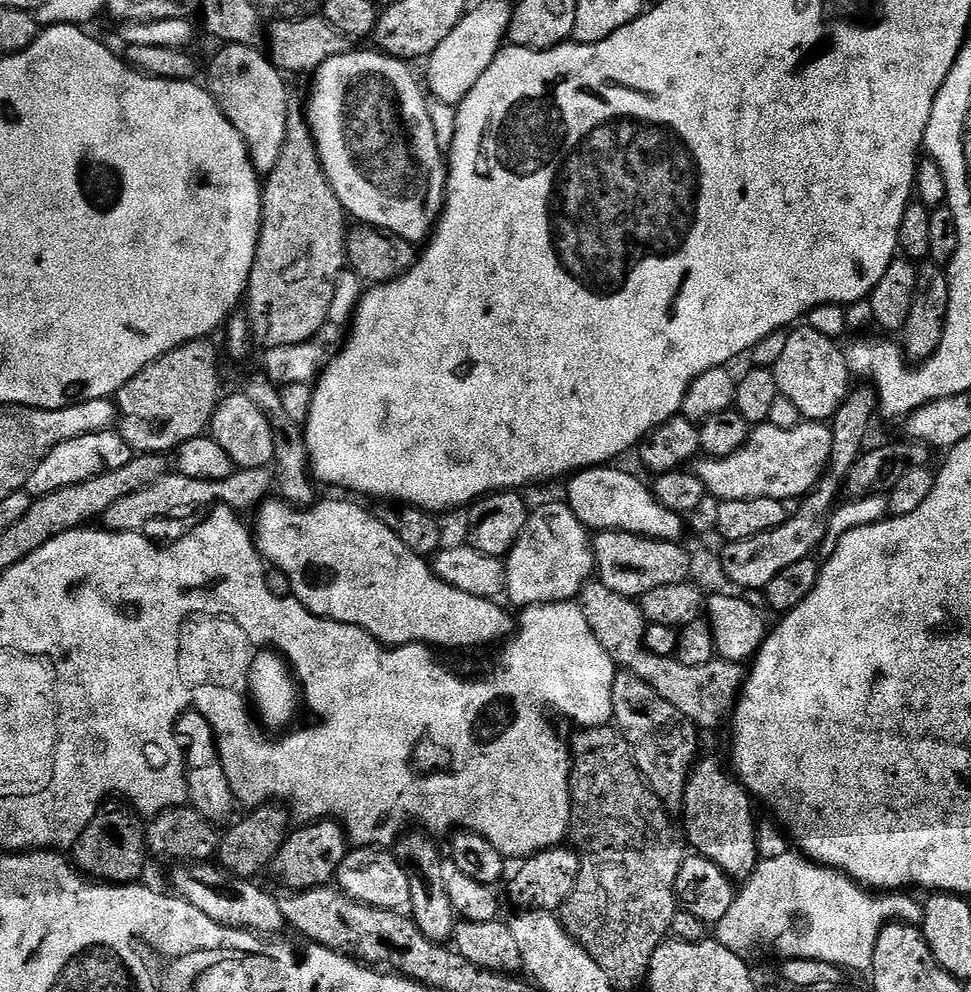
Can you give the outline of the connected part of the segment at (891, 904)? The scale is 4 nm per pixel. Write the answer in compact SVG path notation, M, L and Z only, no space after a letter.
M790 850L786 854L782 854L782 858L770 858L769 860L760 860L757 863L756 868L753 872L750 873L747 880L743 881L739 885L736 897L734 898L734 902L730 906L730 910L726 910L726 918L722 918L717 922L714 926L714 938L719 944L722 946L726 946L731 952L739 952L741 954L747 953L747 948L751 946L751 944L765 944L768 948L773 948L776 952L781 952L781 957L784 958L791 958L794 960L817 960L818 962L826 962L827 964L833 964L834 966L838 966L841 970L849 970L848 968L853 968L854 971L860 972L863 970L871 969L872 966L872 959L874 958L874 946L878 942L878 934L881 932L884 927L889 924L890 922L899 922L901 924L910 924L913 926L920 926L923 925L924 922L924 904L921 901L916 901L914 897L915 895L912 894L877 894L875 891L869 890L864 887L863 884L858 884L856 881L852 880L846 873L838 871L836 868L828 868L825 864L818 864L815 860L809 860L807 856L801 854L799 851Z

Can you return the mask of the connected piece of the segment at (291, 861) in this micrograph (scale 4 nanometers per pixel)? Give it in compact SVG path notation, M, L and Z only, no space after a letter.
M327 819L305 823L300 829L289 831L288 839L284 841L282 850L278 850L276 859L272 861L271 871L276 871L276 876L285 884L285 889L299 890L302 888L323 888L331 885L336 879L338 866L342 866L342 858L350 851L350 841L345 828L339 820Z

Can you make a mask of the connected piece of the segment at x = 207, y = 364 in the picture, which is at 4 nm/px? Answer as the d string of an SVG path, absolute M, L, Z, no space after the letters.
M211 339L192 340L181 348L170 350L161 360L155 360L137 372L114 397L118 409L118 431L136 454L172 454L190 438L198 438L209 431L212 415L222 399L220 392L220 356Z

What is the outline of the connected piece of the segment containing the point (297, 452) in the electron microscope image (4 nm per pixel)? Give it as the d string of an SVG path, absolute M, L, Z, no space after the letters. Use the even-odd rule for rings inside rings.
M267 378L252 380L246 387L246 395L266 414L266 422L270 422L270 430L274 434L274 484L279 495L287 500L289 504L295 504L298 508L310 508L317 503L316 488L317 481L310 471L308 461L308 443L304 437L305 429L290 419L288 411L282 406L280 388ZM277 468L277 469L276 469ZM280 471L280 473L278 472Z

